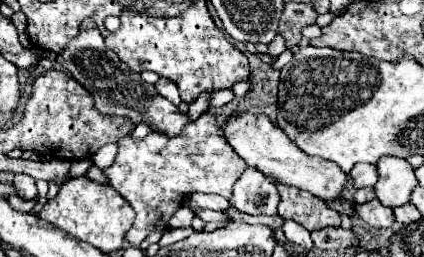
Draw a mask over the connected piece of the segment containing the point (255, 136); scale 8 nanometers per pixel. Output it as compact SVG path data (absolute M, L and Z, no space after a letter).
M235 111L225 127L225 139L227 143L235 149L235 153L249 165L265 173L267 177L273 177L275 181L283 185L293 185L297 189L309 191L315 197L323 201L333 201L343 193L343 187L347 183L347 175L331 161L319 159L319 157L309 157L303 153L279 127L275 127L267 115L257 115L249 111Z

